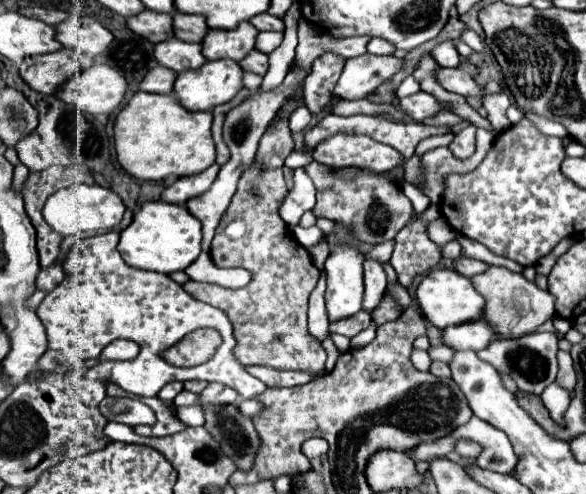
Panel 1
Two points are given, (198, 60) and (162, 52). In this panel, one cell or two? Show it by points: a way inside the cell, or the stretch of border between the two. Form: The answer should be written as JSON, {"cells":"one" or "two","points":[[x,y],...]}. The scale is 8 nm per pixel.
{"cells":"one","points":[[196,57],[168,55]]}

